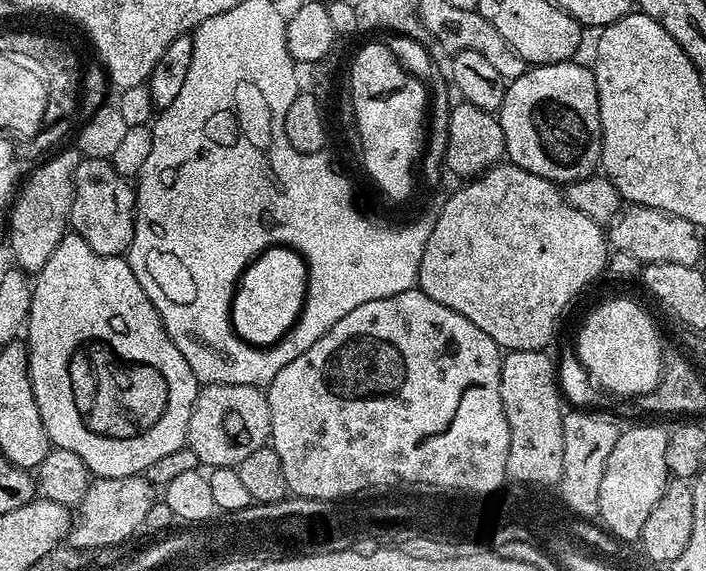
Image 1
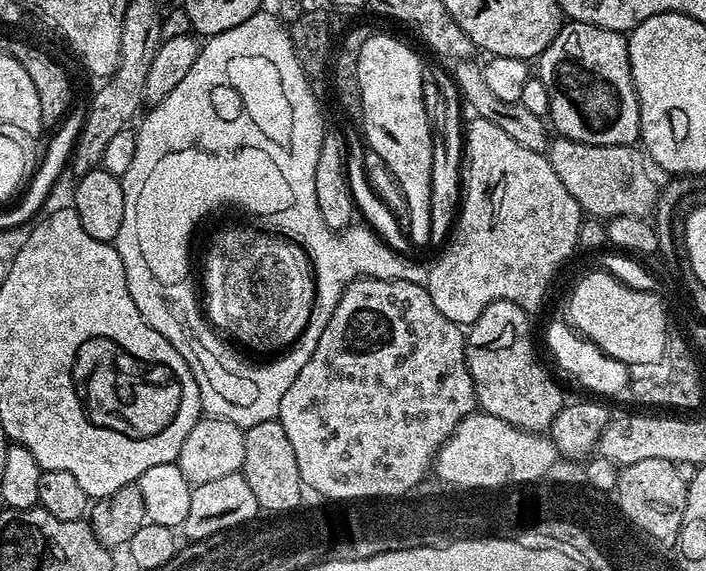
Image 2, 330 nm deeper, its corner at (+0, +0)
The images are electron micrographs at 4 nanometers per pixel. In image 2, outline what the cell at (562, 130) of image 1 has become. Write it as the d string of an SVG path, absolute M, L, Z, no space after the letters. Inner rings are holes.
M568 20L561 23L560 33L554 42L550 42L548 49L538 57L539 64L538 78L550 94L547 119L559 135L594 146L635 145L640 140L640 103L634 90L634 78L630 74L630 54L625 33Z

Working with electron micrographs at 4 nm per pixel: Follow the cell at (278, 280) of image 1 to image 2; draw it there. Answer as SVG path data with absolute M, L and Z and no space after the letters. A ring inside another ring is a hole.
M232 224L229 228L218 229L209 238L208 249L204 252L202 307L209 324L237 345L245 344L256 352L276 354L295 342L298 334L302 334L314 306L316 277L312 275L312 264L307 254L297 244L267 230L259 231Z

